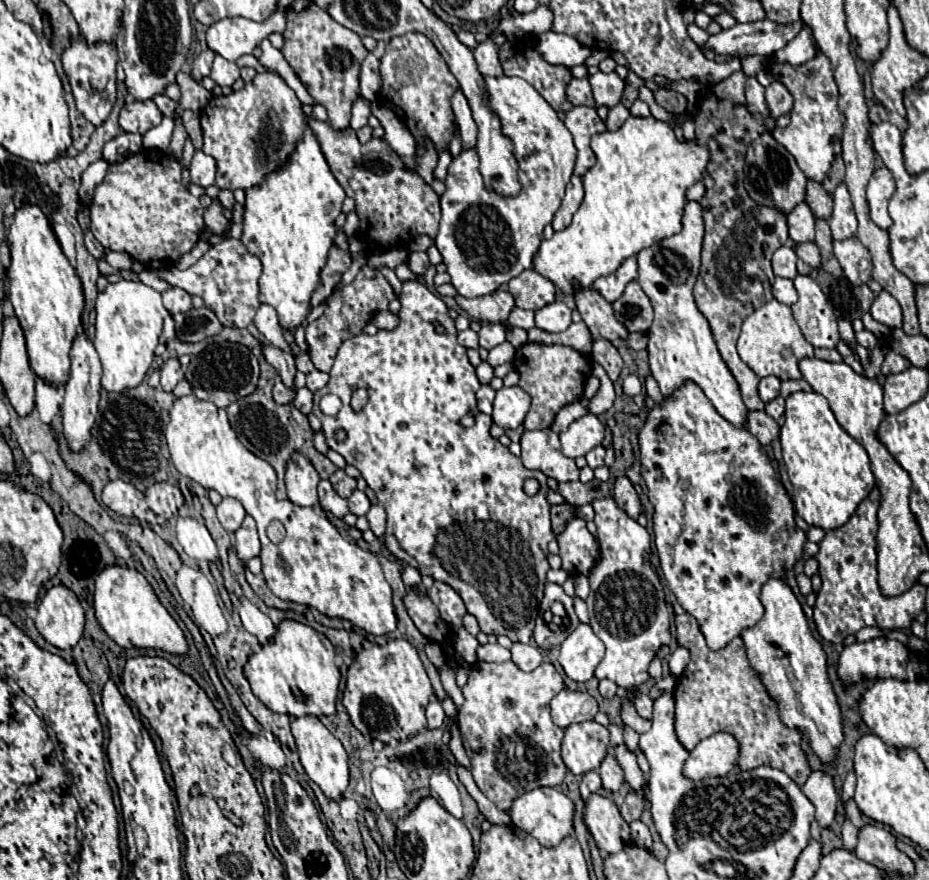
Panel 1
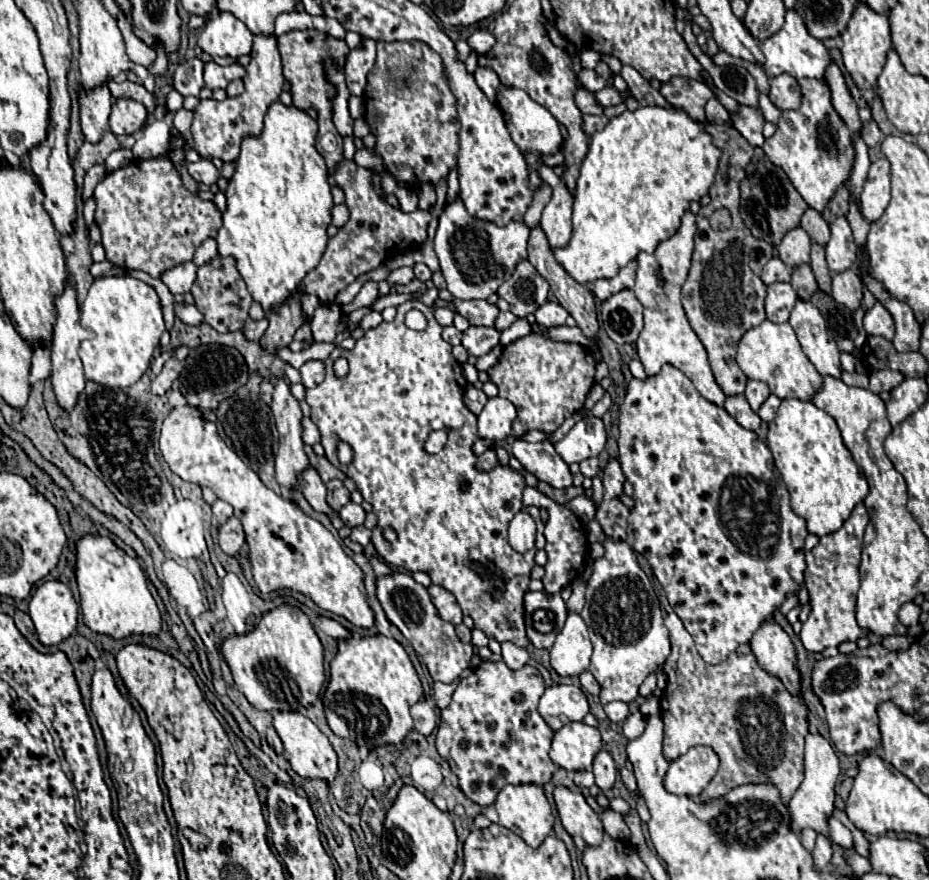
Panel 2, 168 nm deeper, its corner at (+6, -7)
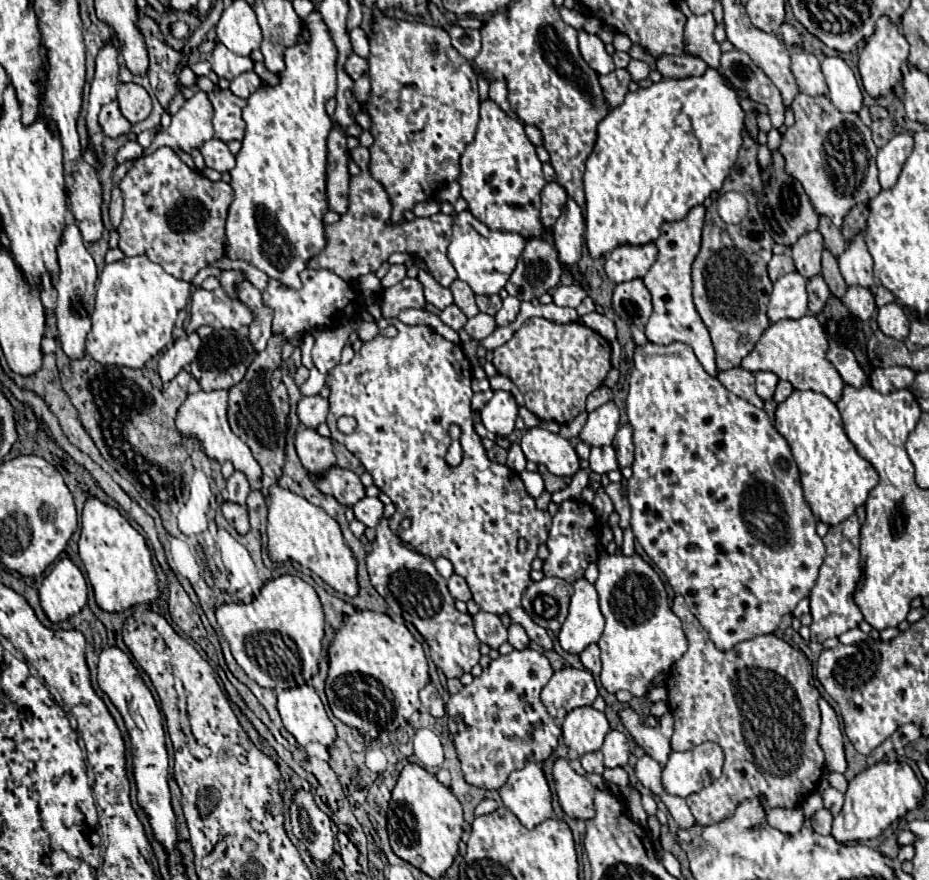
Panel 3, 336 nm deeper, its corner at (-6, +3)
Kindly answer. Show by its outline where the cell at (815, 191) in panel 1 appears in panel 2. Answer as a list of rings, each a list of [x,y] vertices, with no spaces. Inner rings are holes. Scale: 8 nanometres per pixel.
[[[807,207],[805,213],[803,213],[803,217],[801,217],[801,227],[819,245],[825,245],[829,241],[829,225],[827,225],[827,221],[823,219],[823,215],[819,211]]]

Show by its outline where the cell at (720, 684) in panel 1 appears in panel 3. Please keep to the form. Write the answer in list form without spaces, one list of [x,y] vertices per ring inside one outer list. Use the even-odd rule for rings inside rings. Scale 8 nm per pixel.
[[[681,595],[673,599],[671,609],[681,619],[683,631],[689,639],[687,653],[683,655],[683,659],[673,663],[669,677],[665,681],[665,687],[669,693],[669,699],[667,699],[669,711],[675,719],[671,749],[687,751],[705,741],[713,741],[721,745],[725,755],[723,783],[711,783],[709,787],[687,797],[687,805],[693,817],[697,819],[699,825],[721,823],[733,817],[741,801],[755,799],[755,797],[763,797],[761,803],[765,811],[771,811],[775,807],[787,807],[787,809],[801,807],[807,801],[807,797],[817,791],[821,777],[825,773],[825,757],[817,741],[819,725],[821,725],[821,713],[817,707],[819,691],[817,687],[809,683],[811,663],[801,651],[793,649],[789,643],[785,643],[783,639],[775,635],[759,635],[757,639],[737,643],[731,651],[721,651],[707,637],[697,617],[685,607],[685,601]],[[757,741],[759,741],[759,767],[751,751],[753,745],[757,745]]]

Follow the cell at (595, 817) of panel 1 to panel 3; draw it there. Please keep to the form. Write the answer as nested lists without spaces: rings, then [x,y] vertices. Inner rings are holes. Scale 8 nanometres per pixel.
[[[555,759],[553,763],[555,793],[561,809],[573,819],[593,817],[593,795],[595,787],[579,773],[571,769],[567,759]]]

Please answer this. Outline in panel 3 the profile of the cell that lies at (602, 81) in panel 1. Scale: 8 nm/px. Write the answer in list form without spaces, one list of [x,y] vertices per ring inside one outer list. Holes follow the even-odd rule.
[[[579,29],[577,33],[579,33],[577,37],[579,37],[579,49],[581,49],[583,59],[585,59],[599,75],[607,75],[609,71],[613,71],[615,65],[613,65],[611,55],[605,51],[603,41],[601,41],[597,35],[587,33],[585,29]]]

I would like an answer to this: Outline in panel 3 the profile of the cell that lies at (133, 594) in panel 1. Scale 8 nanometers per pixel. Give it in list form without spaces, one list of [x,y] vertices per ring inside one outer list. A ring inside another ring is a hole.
[[[89,497],[81,513],[79,557],[103,611],[123,611],[135,603],[151,603],[159,597],[151,551],[143,535],[131,527],[119,509],[105,505],[97,497]]]

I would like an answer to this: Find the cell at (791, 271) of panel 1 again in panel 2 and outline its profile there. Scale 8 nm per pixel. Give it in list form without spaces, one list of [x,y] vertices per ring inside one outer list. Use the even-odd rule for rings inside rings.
[[[773,257],[765,267],[763,267],[763,273],[761,273],[761,279],[765,285],[771,285],[775,281],[789,281],[791,279],[791,269],[779,259],[779,257]]]

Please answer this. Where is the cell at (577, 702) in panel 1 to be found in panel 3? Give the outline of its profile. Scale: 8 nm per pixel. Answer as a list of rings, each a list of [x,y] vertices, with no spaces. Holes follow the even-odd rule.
[[[563,667],[555,671],[551,681],[541,691],[541,703],[555,719],[563,719],[571,709],[593,705],[597,697],[595,679],[589,671]]]

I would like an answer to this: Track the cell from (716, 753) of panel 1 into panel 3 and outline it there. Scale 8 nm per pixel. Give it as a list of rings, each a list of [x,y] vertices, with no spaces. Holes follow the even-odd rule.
[[[701,743],[691,751],[671,751],[667,765],[663,767],[661,783],[665,793],[677,797],[689,797],[701,791],[721,775],[723,751],[717,743]]]

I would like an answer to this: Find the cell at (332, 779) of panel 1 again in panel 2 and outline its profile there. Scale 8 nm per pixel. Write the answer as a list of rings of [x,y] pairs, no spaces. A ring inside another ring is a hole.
[[[273,711],[273,725],[275,731],[279,733],[283,745],[285,745],[285,759],[291,763],[293,771],[303,777],[303,779],[323,779],[327,783],[335,781],[337,777],[337,753],[331,747],[329,739],[317,729],[317,725],[303,717],[297,711],[289,711],[289,713],[281,713],[281,711]]]

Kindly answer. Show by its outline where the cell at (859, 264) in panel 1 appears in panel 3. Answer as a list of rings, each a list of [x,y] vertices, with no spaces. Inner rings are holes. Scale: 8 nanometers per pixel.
[[[849,287],[847,289],[847,295],[843,299],[843,305],[855,317],[859,317],[861,321],[869,321],[871,315],[875,313],[875,309],[877,309],[875,299],[873,299],[873,293],[869,289],[863,289],[863,287]]]

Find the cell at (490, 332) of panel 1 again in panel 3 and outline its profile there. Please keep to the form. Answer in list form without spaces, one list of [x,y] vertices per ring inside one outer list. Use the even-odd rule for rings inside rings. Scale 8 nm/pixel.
[[[479,313],[475,317],[471,317],[467,323],[465,323],[465,331],[469,333],[471,339],[485,339],[489,337],[493,331],[495,331],[495,319],[491,315],[485,315],[485,313]]]

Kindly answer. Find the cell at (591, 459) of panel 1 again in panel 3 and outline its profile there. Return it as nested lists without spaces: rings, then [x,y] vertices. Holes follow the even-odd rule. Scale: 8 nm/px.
[[[611,445],[593,447],[589,463],[591,463],[591,471],[595,471],[595,473],[609,473],[609,471],[619,469],[617,455],[615,455],[615,449]]]

